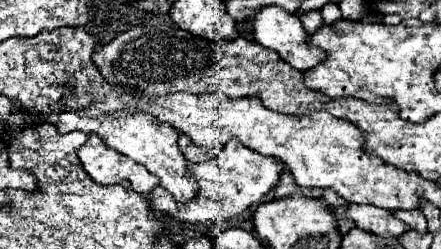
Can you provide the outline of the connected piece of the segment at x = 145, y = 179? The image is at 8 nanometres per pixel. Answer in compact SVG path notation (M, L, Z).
M96 134L88 136L88 142L78 148L78 158L90 178L98 184L116 184L120 180L130 180L132 188L140 194L148 194L158 178L144 166L138 166L124 154L108 148Z

